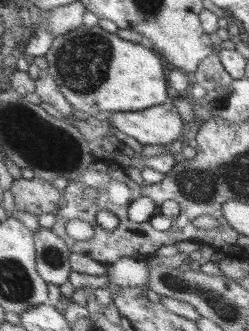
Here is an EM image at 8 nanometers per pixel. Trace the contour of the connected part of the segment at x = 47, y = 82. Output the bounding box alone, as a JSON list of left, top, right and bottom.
[28,65,76,116]

